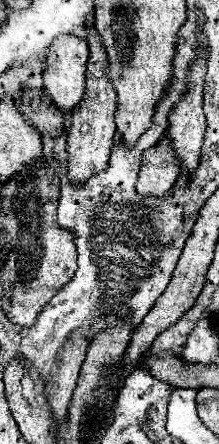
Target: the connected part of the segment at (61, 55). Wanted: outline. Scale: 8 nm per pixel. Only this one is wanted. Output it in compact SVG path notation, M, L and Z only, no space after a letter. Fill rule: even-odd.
M60 35L54 39L50 45L48 57L46 57L46 71L44 71L44 87L50 95L50 99L62 109L62 111L72 111L84 95L86 83L86 61L88 61L88 43L86 39L80 39L76 35Z

